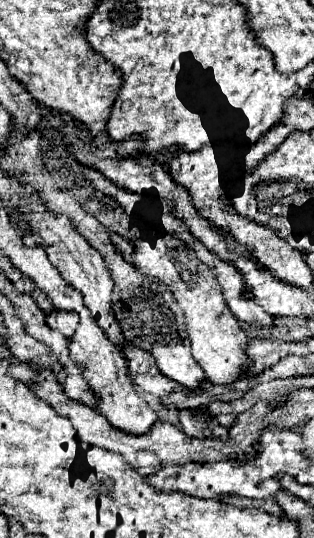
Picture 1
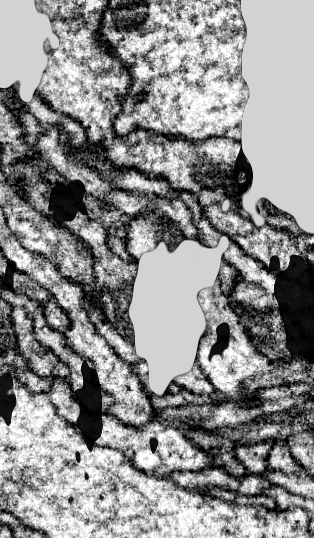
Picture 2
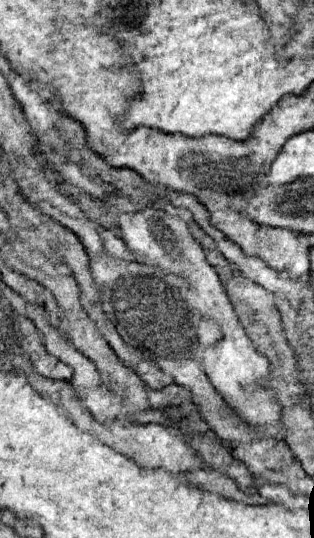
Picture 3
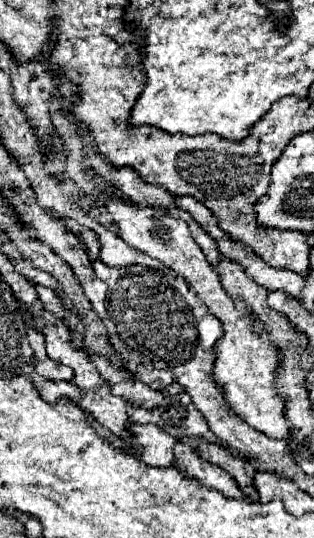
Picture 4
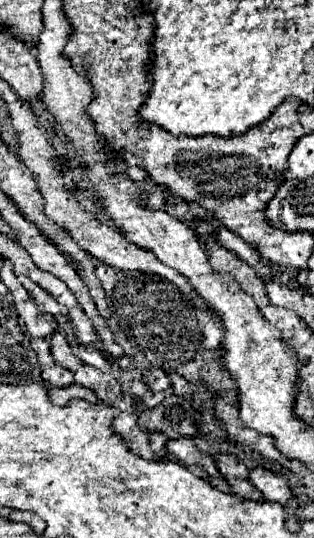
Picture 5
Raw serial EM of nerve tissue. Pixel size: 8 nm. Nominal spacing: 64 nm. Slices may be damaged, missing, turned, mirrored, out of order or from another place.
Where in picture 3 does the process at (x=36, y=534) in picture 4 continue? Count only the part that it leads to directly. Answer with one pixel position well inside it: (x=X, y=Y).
(x=27, y=530)

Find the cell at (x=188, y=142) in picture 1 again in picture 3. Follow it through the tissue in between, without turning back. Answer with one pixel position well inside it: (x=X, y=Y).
(x=207, y=67)

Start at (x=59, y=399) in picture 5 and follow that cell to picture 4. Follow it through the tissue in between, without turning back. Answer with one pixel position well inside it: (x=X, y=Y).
(x=51, y=391)

